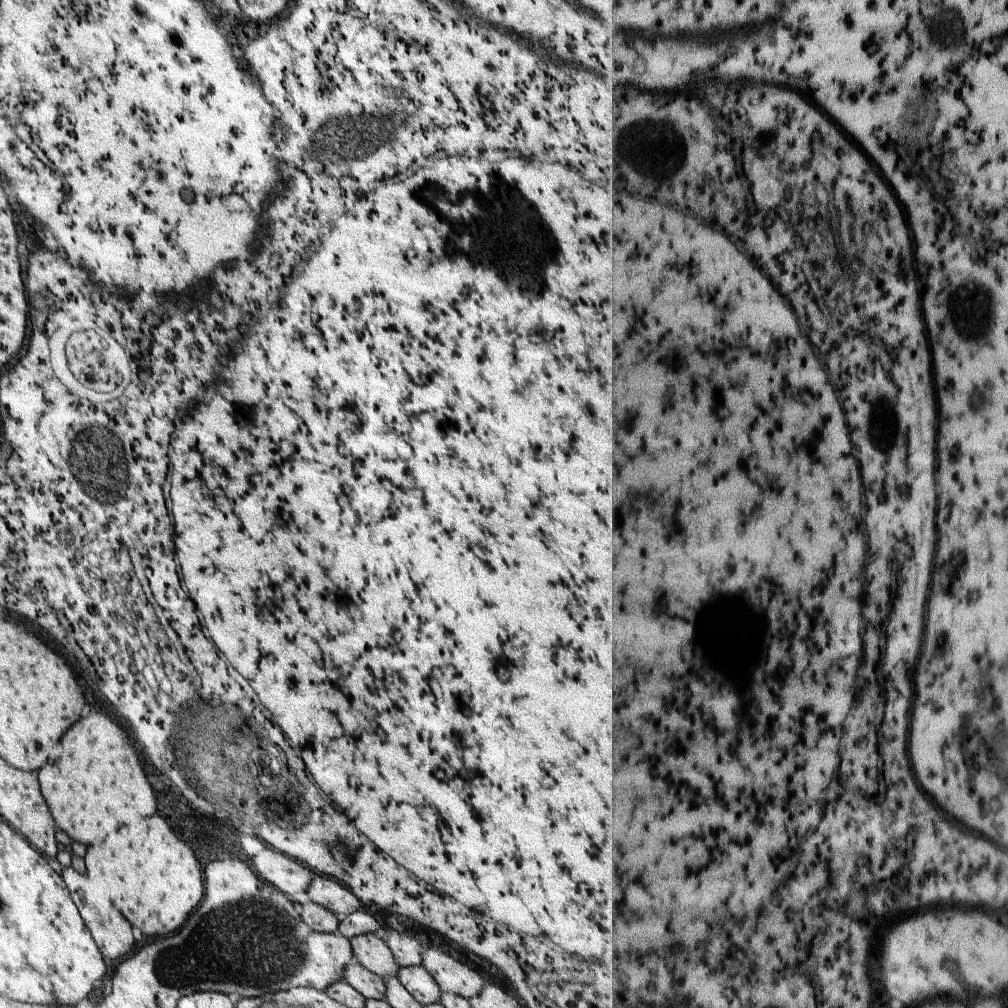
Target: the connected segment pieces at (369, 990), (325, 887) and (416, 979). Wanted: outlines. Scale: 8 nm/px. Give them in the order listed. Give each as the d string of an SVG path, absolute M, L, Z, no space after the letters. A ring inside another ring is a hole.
M355 960L344 968L344 979L365 999L385 1000L386 998L383 978L370 972Z
M318 874L315 875L302 899L316 902L339 917L348 916L362 907L358 898L348 887L334 878Z
M422 965L399 967L397 977L422 1006L440 1003L441 988Z

